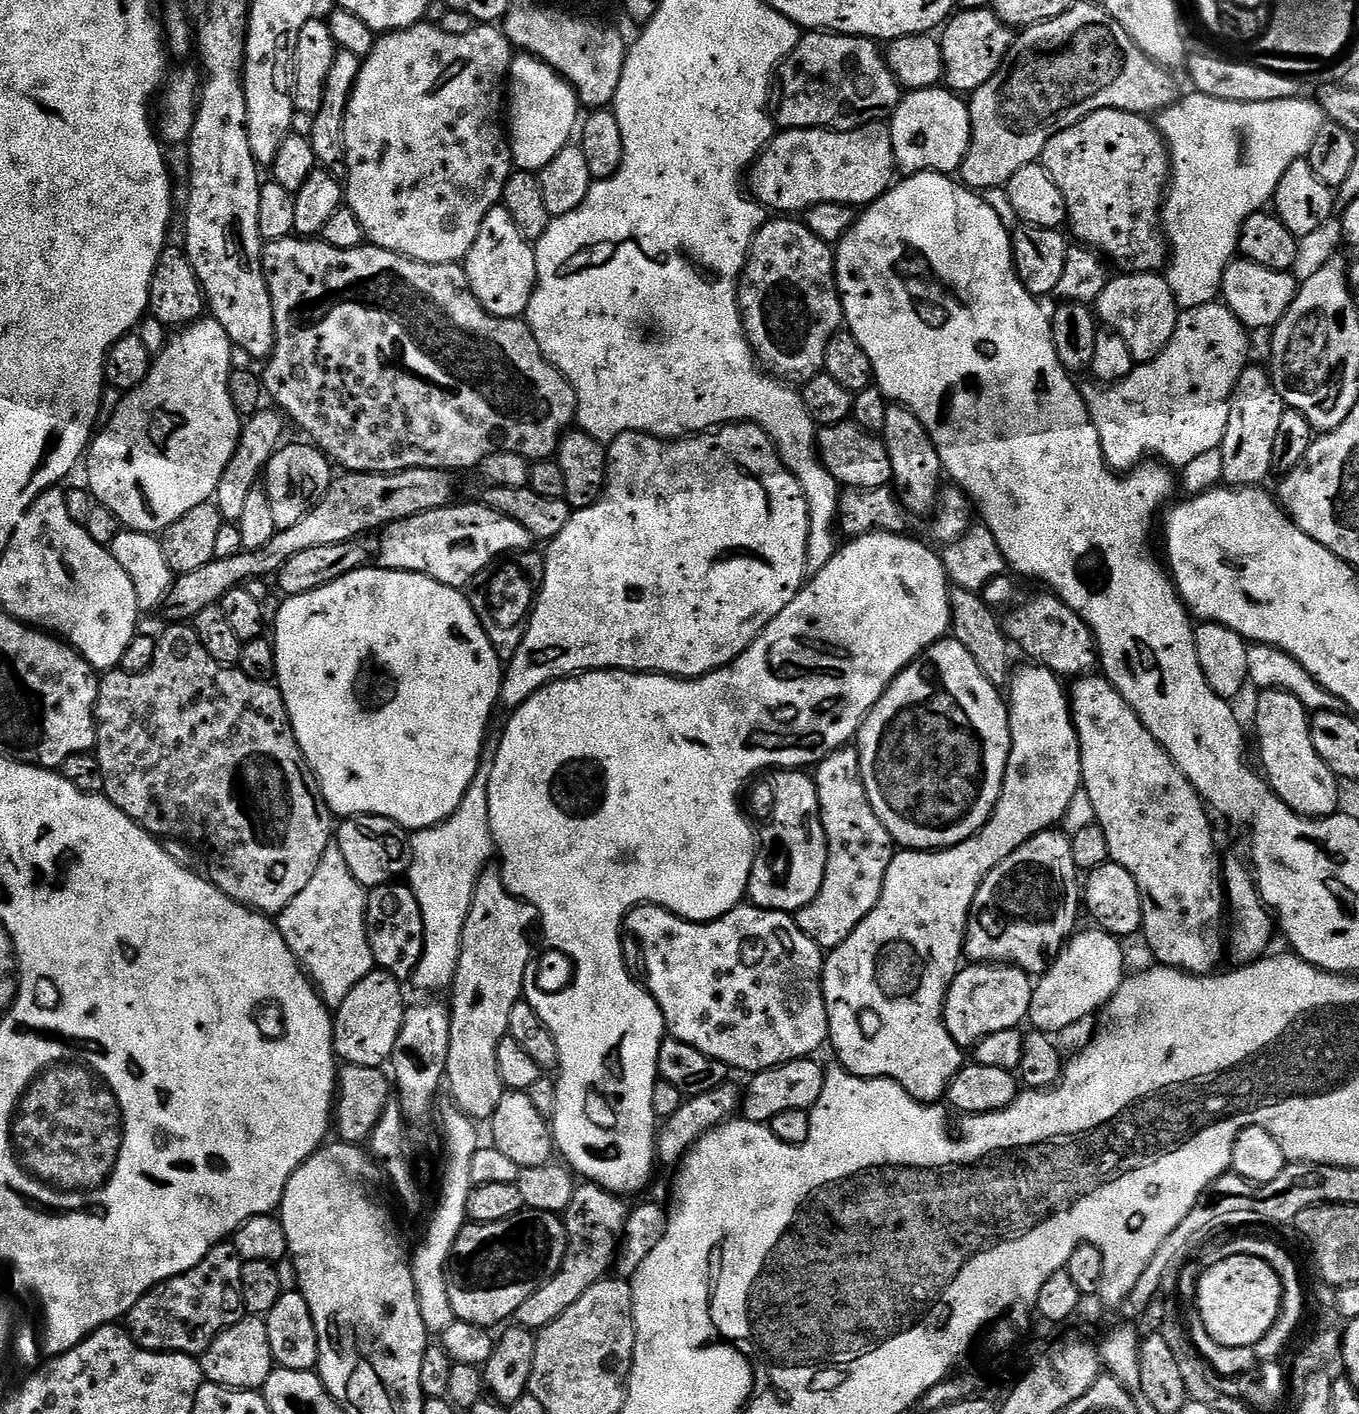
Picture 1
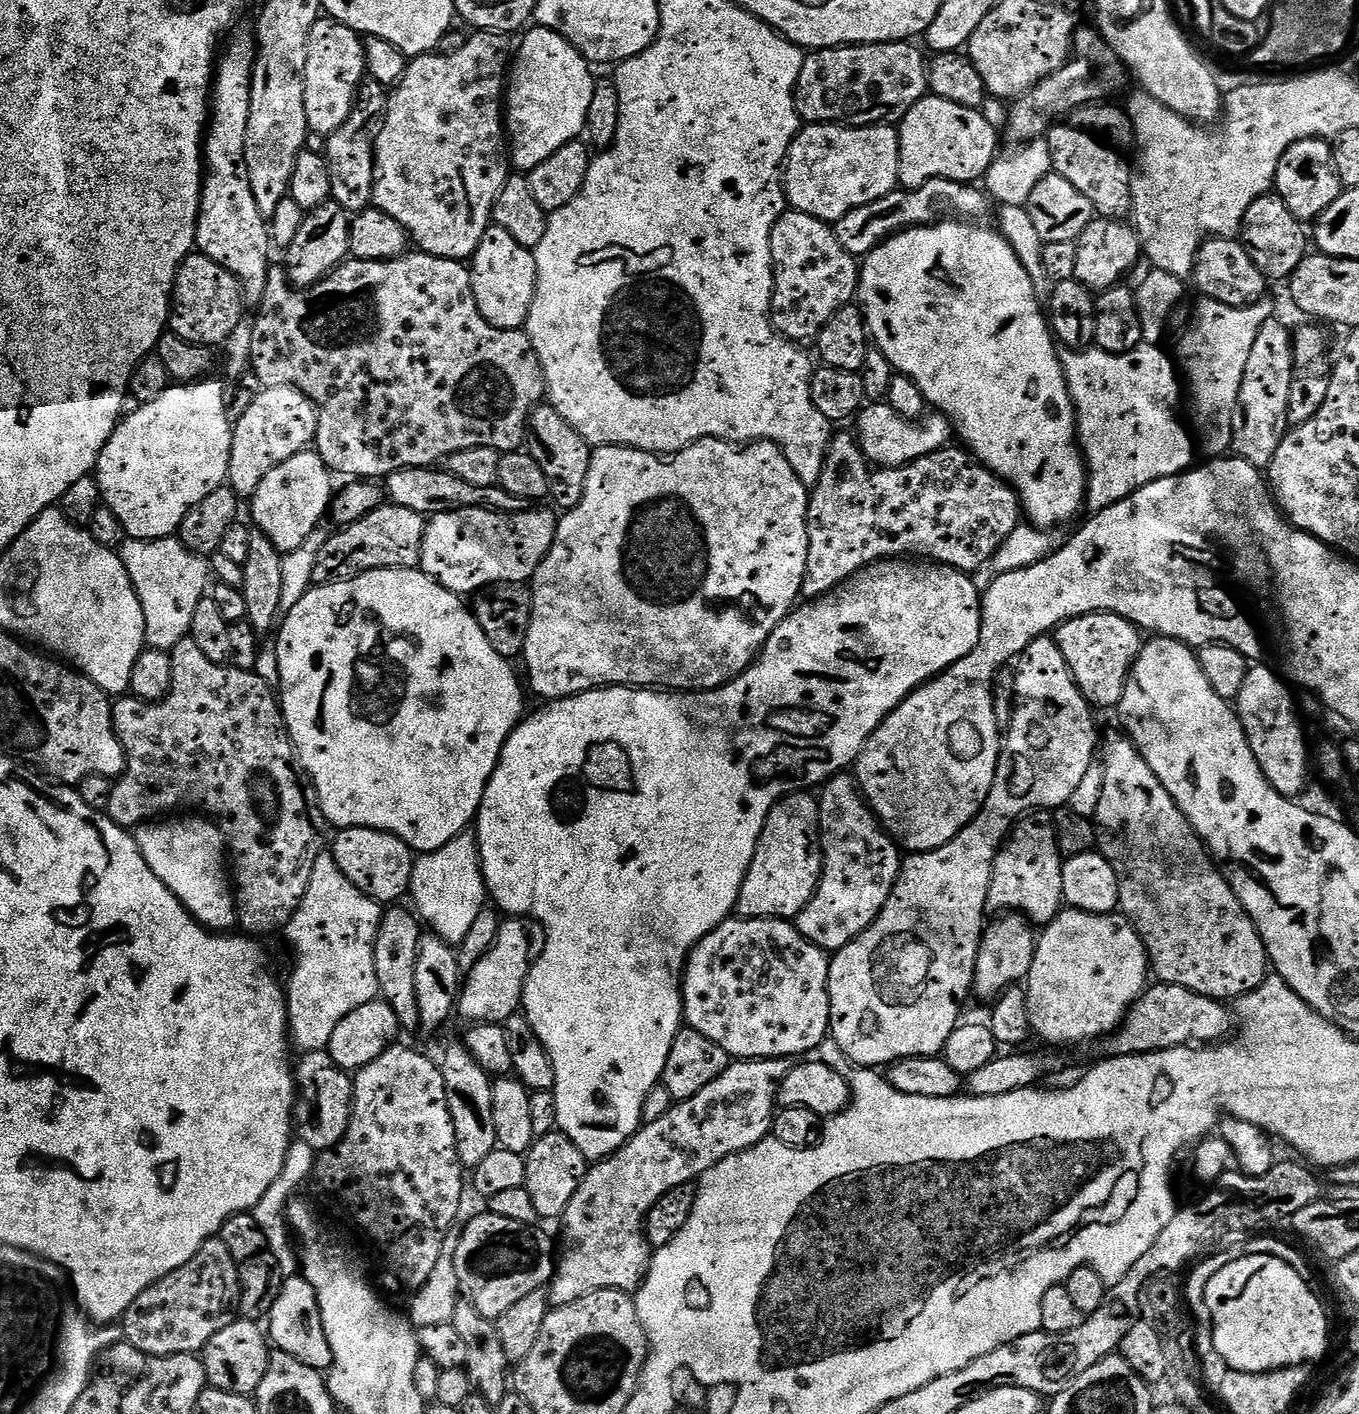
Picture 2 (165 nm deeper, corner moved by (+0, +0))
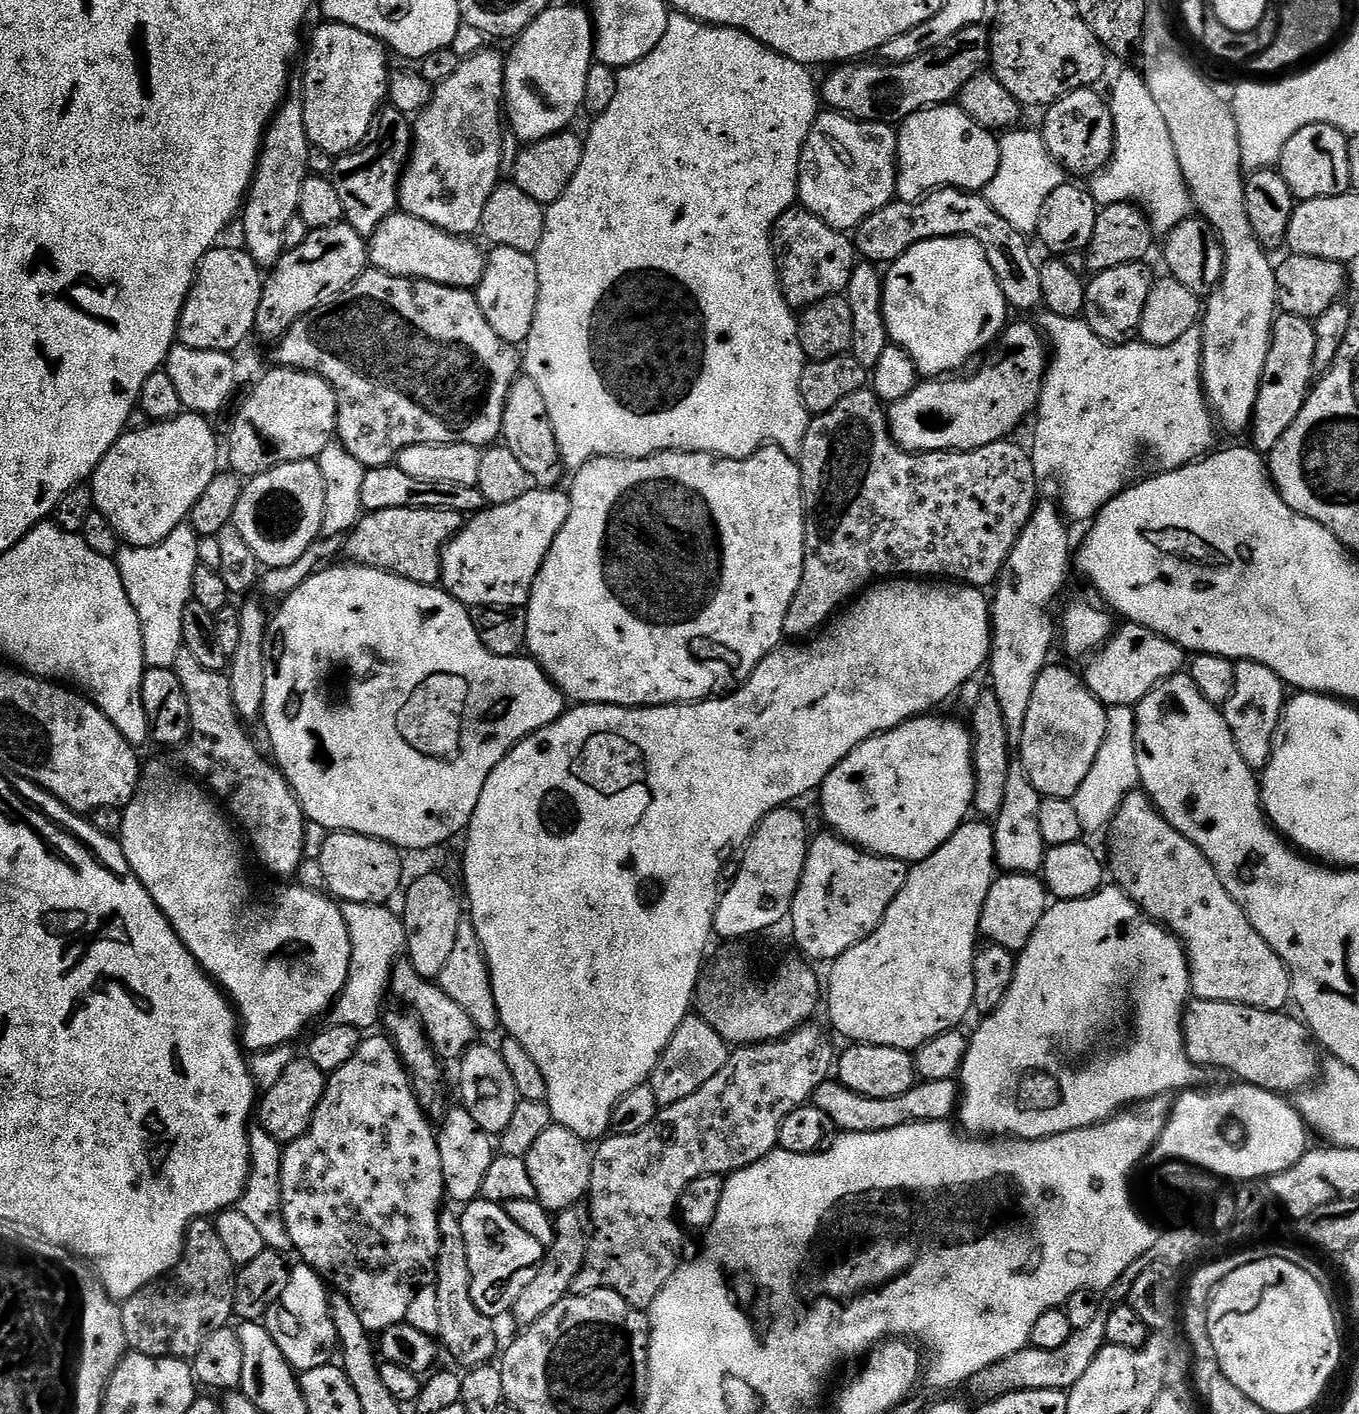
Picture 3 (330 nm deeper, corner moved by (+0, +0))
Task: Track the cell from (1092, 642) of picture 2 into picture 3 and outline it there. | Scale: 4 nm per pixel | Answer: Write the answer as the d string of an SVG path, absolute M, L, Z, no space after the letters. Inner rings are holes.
M1124 622L1121 625L1113 631L1108 643L1087 661L1088 669L1082 672L1084 683L1108 708L1132 708L1146 698L1154 686L1166 678L1181 675L1186 668L1184 649L1162 634L1154 634L1154 630L1137 624Z

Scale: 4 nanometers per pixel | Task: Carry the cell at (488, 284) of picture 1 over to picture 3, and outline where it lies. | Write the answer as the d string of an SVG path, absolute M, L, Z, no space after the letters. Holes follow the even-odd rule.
M493 247L487 253L484 262L482 282L474 291L476 301L482 306L482 314L486 314L486 322L494 326L494 334L513 346L523 345L533 331L534 314L538 310L538 266L533 253L509 248Z

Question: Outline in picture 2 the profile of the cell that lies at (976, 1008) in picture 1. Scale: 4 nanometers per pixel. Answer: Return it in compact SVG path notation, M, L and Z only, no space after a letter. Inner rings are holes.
M1000 914L987 925L980 938L980 949L972 979L972 992L980 1000L994 1002L1007 988L1015 988L1027 981L1036 953L1037 937L1032 936L1033 925L1028 917L1019 914Z

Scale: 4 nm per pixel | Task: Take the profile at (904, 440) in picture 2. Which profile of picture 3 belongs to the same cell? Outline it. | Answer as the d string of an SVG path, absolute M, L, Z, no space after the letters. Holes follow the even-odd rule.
M1012 322L1005 328L998 344L999 347L991 353L993 356L973 376L952 374L947 378L928 378L917 383L916 389L906 394L906 398L891 401L887 409L888 428L900 447L908 452L969 452L999 440L1009 439L1013 435L1011 432L1027 416L1031 417L1035 413L1036 406L1040 403L1040 391L1050 359L1050 348L1045 337L1035 323Z

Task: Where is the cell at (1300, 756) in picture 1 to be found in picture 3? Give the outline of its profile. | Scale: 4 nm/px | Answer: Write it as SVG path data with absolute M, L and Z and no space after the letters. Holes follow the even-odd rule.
M1241 660L1236 664L1234 694L1230 694L1228 701L1222 705L1222 711L1242 758L1246 758L1246 762L1254 770L1263 770L1272 757L1276 732L1284 716L1284 691L1286 685L1278 678L1278 674L1274 674L1274 670L1253 660Z

